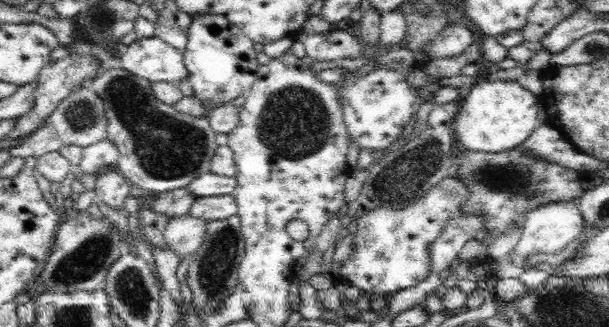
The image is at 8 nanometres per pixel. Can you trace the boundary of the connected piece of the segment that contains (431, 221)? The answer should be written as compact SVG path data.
M454 171L431 186L423 198L403 210L375 208L357 218L357 234L353 238L357 248L339 268L340 284L355 286L374 296L390 295L425 280L430 275L429 258L425 250L442 234L447 220L468 194L466 184Z

